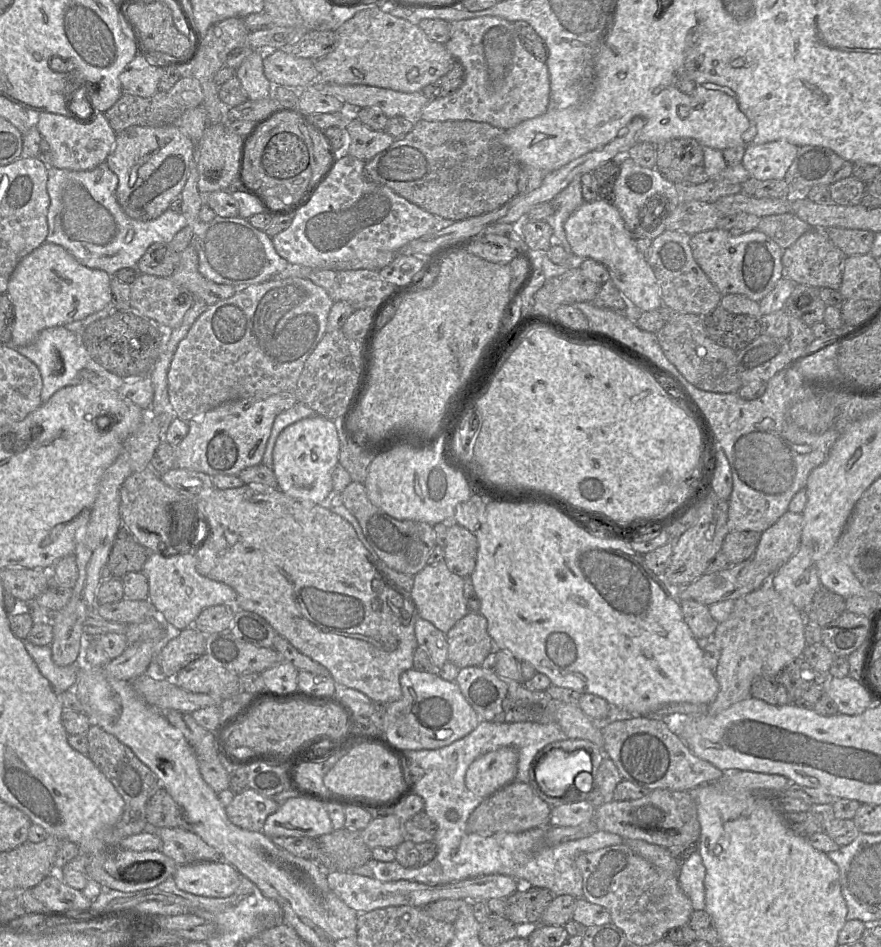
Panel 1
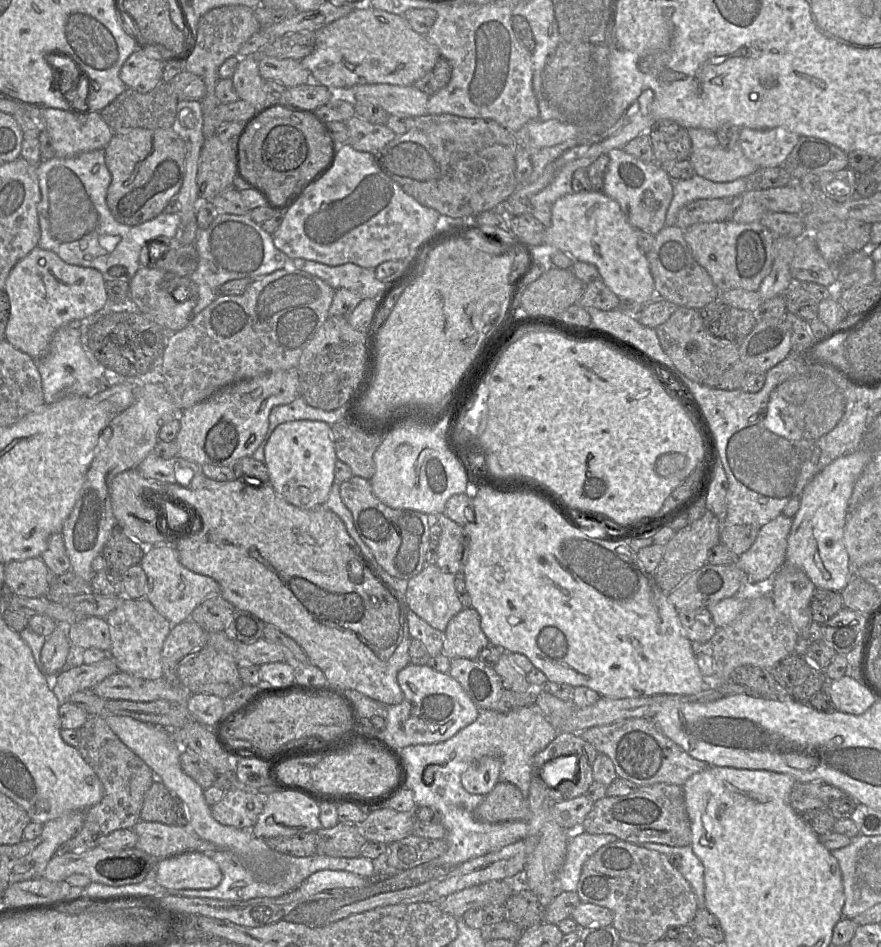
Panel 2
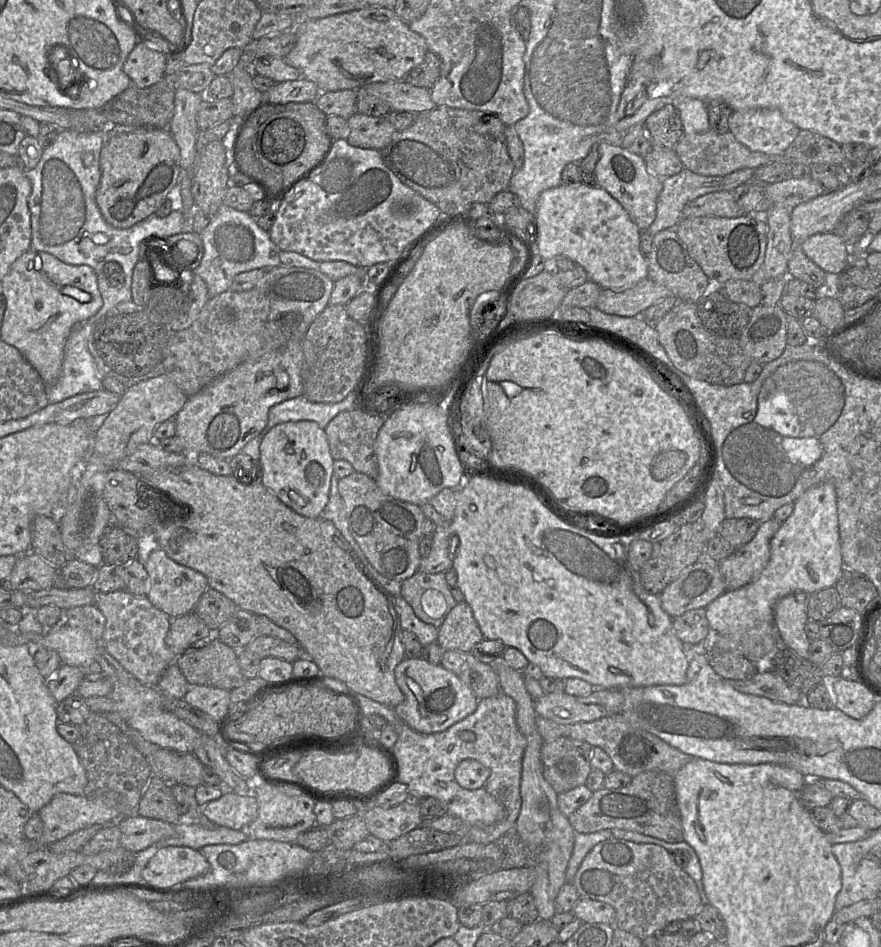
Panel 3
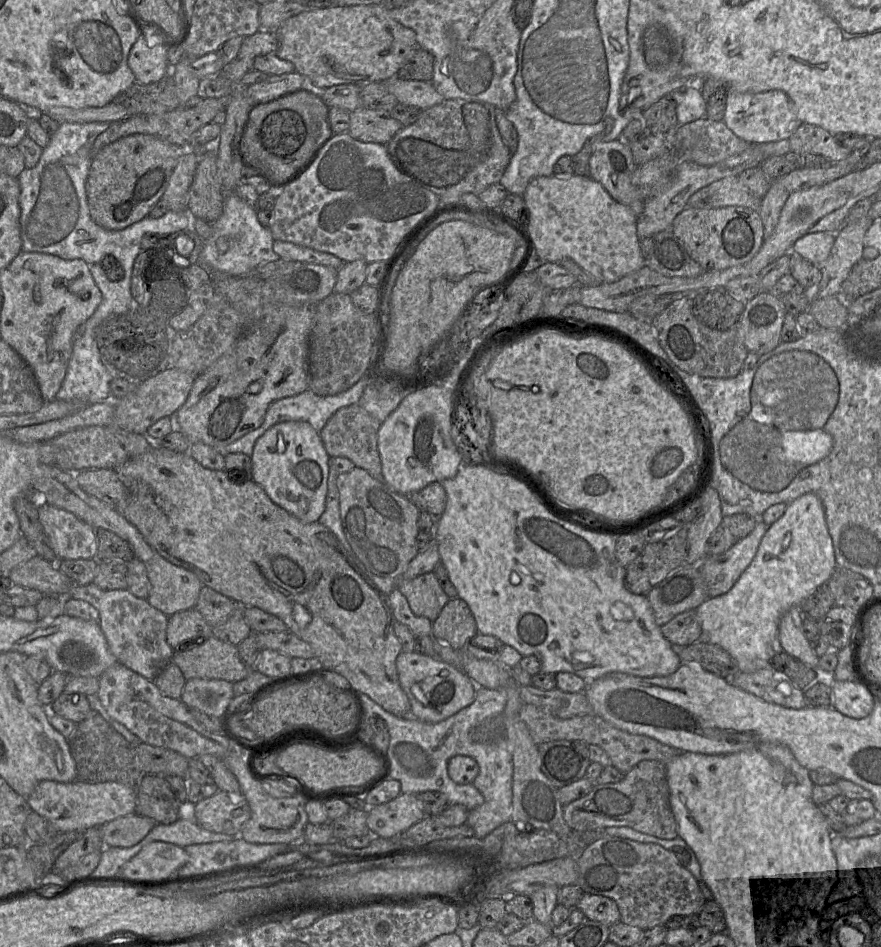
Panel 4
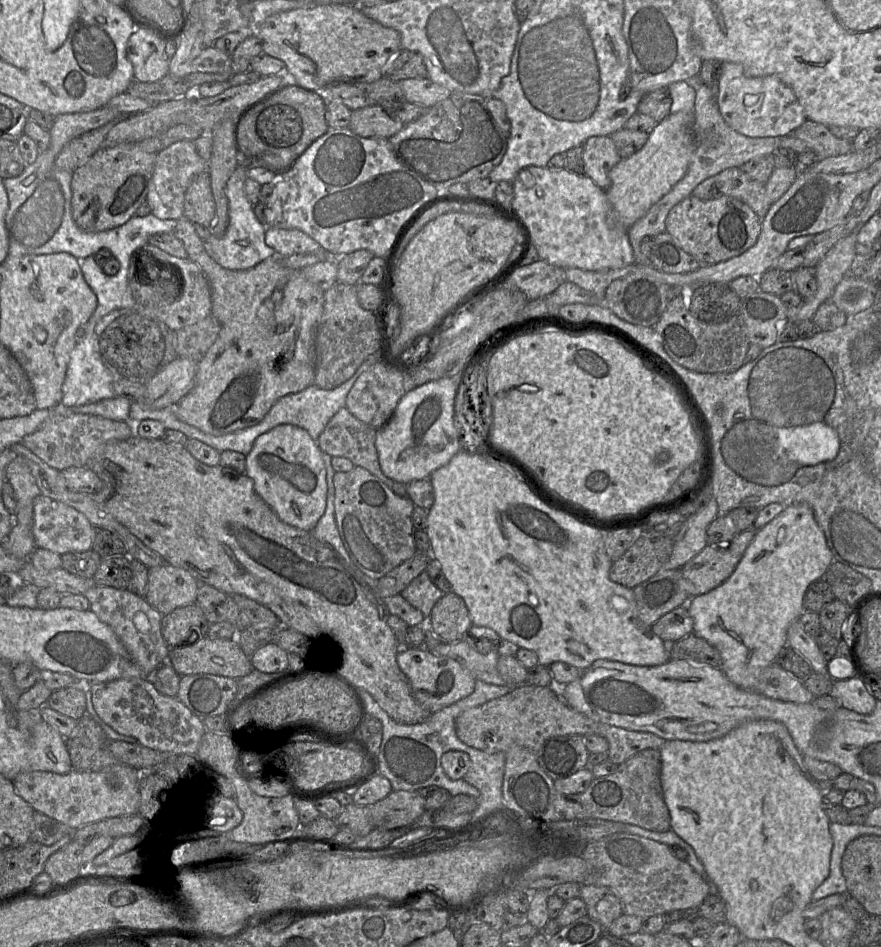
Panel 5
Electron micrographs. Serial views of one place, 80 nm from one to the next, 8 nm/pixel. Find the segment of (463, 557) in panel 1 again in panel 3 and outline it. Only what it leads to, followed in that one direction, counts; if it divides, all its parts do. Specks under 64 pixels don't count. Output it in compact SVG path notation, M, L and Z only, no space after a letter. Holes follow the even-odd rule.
M430 503L420 506L426 518L436 525L431 551L426 558L421 557L418 571L439 573L451 569L453 557L449 551L450 521L438 513Z

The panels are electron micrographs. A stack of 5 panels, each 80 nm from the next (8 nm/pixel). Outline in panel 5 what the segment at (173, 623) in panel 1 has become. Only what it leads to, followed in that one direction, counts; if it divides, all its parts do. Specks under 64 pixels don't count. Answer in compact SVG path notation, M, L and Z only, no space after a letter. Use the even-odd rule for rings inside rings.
M168 563L149 568L144 599L163 616L196 602L199 582L183 568Z

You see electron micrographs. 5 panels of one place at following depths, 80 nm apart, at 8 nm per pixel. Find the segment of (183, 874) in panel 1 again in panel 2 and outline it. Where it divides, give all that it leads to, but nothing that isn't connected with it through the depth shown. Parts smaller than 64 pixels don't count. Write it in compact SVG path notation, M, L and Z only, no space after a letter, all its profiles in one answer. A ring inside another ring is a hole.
M187 851L159 860L156 867L156 881L166 889L213 889L222 878L210 853Z

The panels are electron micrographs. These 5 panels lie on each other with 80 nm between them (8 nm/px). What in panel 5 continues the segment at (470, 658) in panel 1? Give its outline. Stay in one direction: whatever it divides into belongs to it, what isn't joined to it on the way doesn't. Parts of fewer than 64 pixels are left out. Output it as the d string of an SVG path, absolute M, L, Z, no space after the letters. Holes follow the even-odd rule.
M454 592L445 593L434 604L430 623L441 642L447 643L463 639L473 625L464 600Z

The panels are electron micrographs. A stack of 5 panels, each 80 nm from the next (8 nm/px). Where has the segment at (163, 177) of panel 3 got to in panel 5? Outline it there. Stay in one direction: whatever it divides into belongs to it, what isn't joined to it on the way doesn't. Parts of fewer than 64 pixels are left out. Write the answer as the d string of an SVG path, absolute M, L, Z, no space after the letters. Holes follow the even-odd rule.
M123 142L97 151L84 165L75 169L71 179L71 209L77 226L86 232L100 232L121 226L135 216L146 200L156 155L142 150L137 142Z

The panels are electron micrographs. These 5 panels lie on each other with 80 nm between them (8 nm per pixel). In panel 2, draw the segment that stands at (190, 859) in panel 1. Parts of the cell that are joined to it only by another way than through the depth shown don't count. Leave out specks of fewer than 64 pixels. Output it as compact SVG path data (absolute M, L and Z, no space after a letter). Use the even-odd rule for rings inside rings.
M140 820L133 831L138 837L135 848L157 859L187 851L211 853L212 850L220 849L199 838L189 827Z

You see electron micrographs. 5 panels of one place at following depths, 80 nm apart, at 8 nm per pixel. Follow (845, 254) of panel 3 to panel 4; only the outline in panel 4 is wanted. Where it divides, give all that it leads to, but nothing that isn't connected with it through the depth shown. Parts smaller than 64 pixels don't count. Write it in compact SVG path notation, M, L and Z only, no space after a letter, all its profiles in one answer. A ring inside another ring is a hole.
M831 232L807 234L795 241L791 251L813 265L821 267L831 253L835 236L836 233Z

